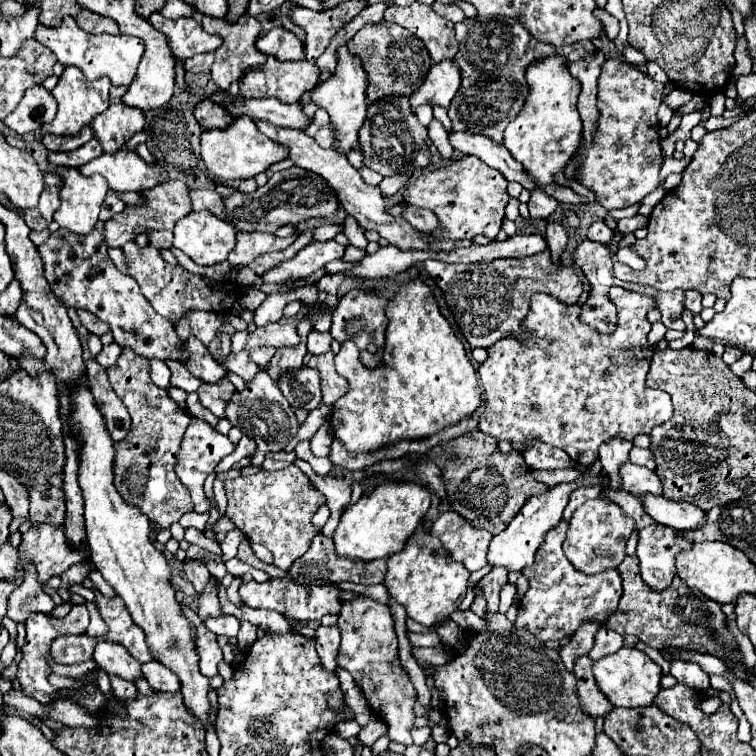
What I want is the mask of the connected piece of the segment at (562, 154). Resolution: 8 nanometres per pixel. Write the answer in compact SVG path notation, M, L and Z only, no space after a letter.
M559 56L543 58L527 68L527 82L531 86L527 102L519 112L519 118L509 122L505 128L505 148L511 156L523 164L525 172L537 184L531 192L529 214L531 218L547 220L559 206L559 202L545 192L547 184L555 184L555 174L565 170L565 166L575 156L581 144L583 122L577 112L579 82L575 82Z

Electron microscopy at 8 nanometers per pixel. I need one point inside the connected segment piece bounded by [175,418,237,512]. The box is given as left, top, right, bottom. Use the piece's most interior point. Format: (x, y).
(203, 447)

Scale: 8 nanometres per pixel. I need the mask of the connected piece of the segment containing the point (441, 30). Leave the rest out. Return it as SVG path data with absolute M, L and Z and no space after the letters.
M413 2L407 8L391 6L385 10L385 20L417 34L425 42L433 63L453 60L458 52L459 43L455 40L453 22L447 22L445 18L435 14L427 4Z

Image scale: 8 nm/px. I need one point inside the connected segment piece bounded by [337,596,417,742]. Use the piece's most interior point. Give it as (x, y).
(368, 651)

